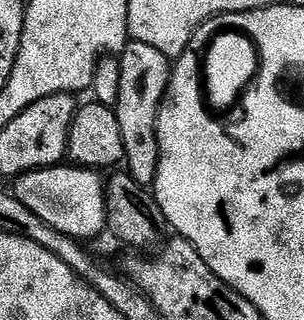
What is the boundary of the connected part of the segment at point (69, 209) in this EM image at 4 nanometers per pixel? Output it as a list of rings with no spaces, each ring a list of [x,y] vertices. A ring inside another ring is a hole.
[[[77,164],[45,166],[43,170],[30,170],[16,179],[16,198],[25,209],[41,222],[52,227],[57,234],[71,240],[94,238],[106,230],[106,187],[97,169]]]

